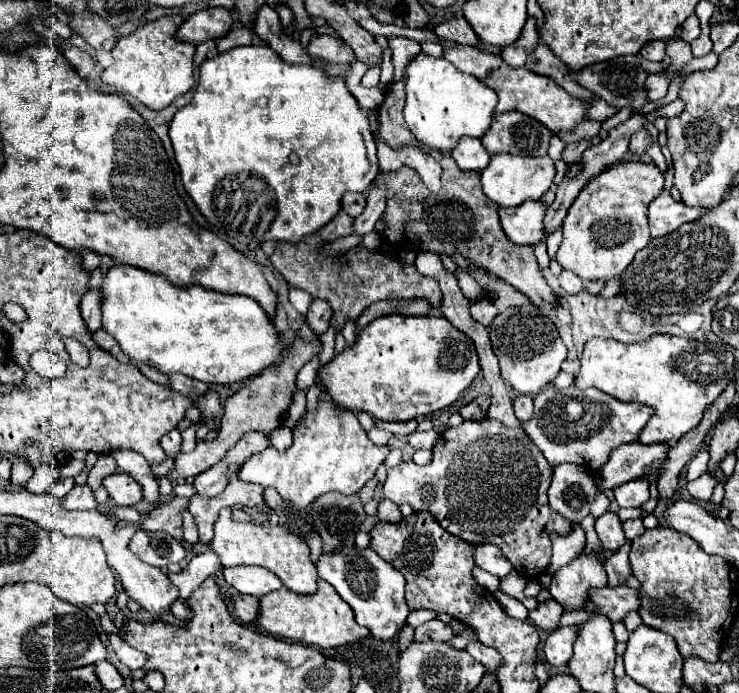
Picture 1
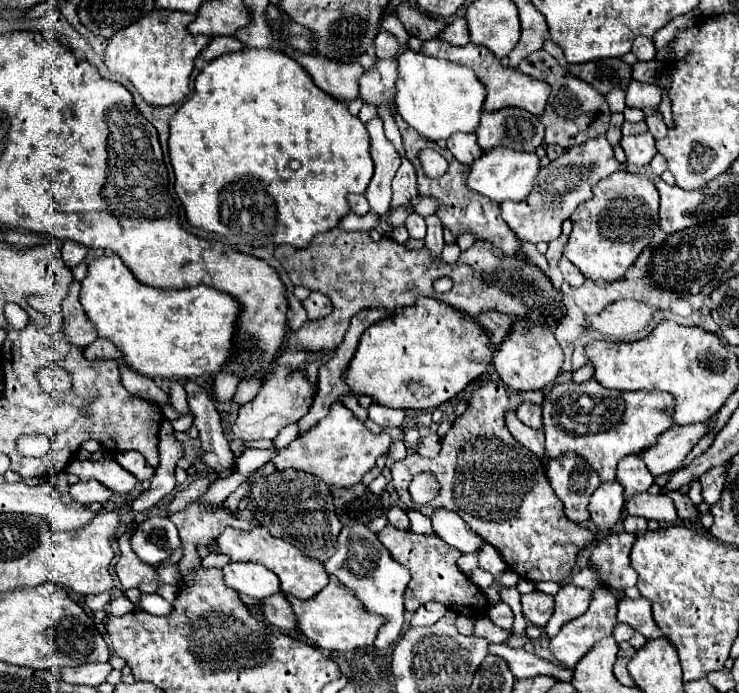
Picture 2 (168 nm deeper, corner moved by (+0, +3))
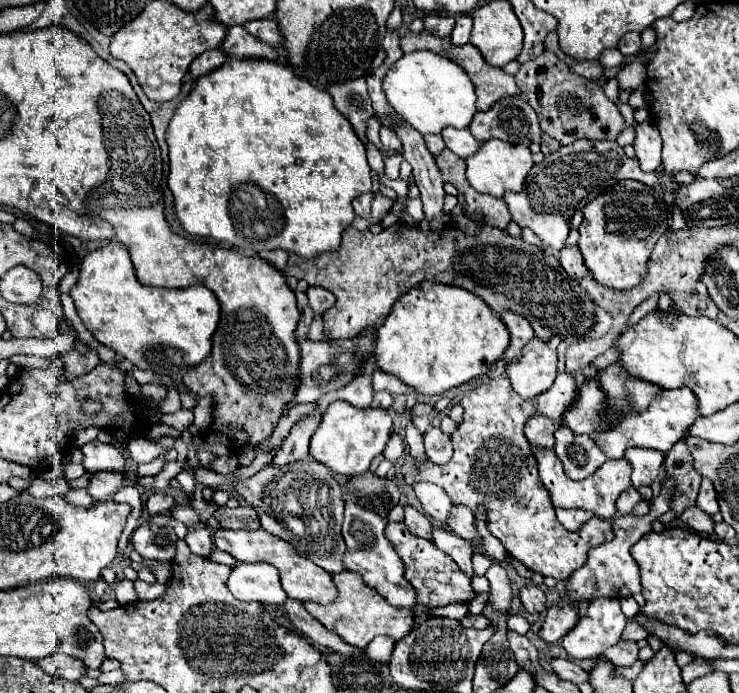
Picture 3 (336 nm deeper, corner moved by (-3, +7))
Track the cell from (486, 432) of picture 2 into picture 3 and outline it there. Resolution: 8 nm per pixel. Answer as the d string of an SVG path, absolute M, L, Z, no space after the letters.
M560 372L554 386L532 400L518 398L508 378L496 378L478 386L460 400L464 422L452 434L452 460L446 466L426 462L426 466L416 470L408 456L402 468L404 480L410 486L416 482L434 482L446 490L452 502L472 510L484 504L488 510L490 532L502 542L512 558L542 576L568 580L568 576L586 562L590 548L608 542L614 536L612 526L608 520L594 516L576 532L562 528L554 516L550 496L538 478L538 464L524 436L524 424L528 418L541 414L560 427L564 412L578 400L578 388L580 386L570 372Z

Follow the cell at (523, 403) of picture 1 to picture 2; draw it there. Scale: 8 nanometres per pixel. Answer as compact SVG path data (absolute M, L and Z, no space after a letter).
M523 402L523 406L519 406L517 410L517 418L531 428L541 428L541 406L535 406L533 402Z

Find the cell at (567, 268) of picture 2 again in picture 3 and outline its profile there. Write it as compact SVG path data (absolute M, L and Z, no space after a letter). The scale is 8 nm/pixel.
M566 246L564 250L560 250L560 262L570 278L582 280L584 276L588 276L588 268L584 264L584 258L578 246Z

